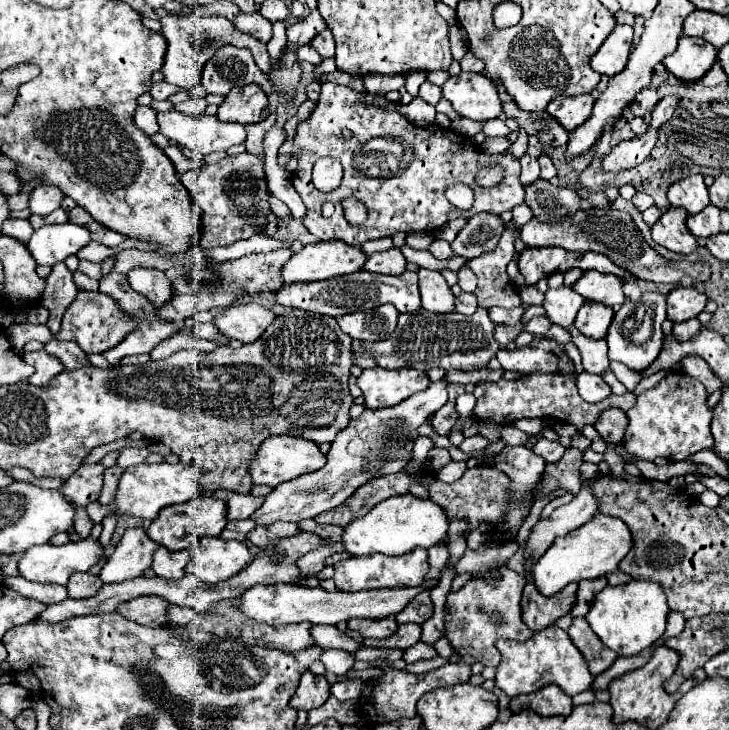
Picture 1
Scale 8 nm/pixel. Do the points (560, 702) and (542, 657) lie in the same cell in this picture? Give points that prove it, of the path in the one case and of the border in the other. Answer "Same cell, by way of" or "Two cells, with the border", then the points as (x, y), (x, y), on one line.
Two cells, with the border (511, 697), (536, 692), (549, 684), (558, 686), (565, 694), (572, 697)

